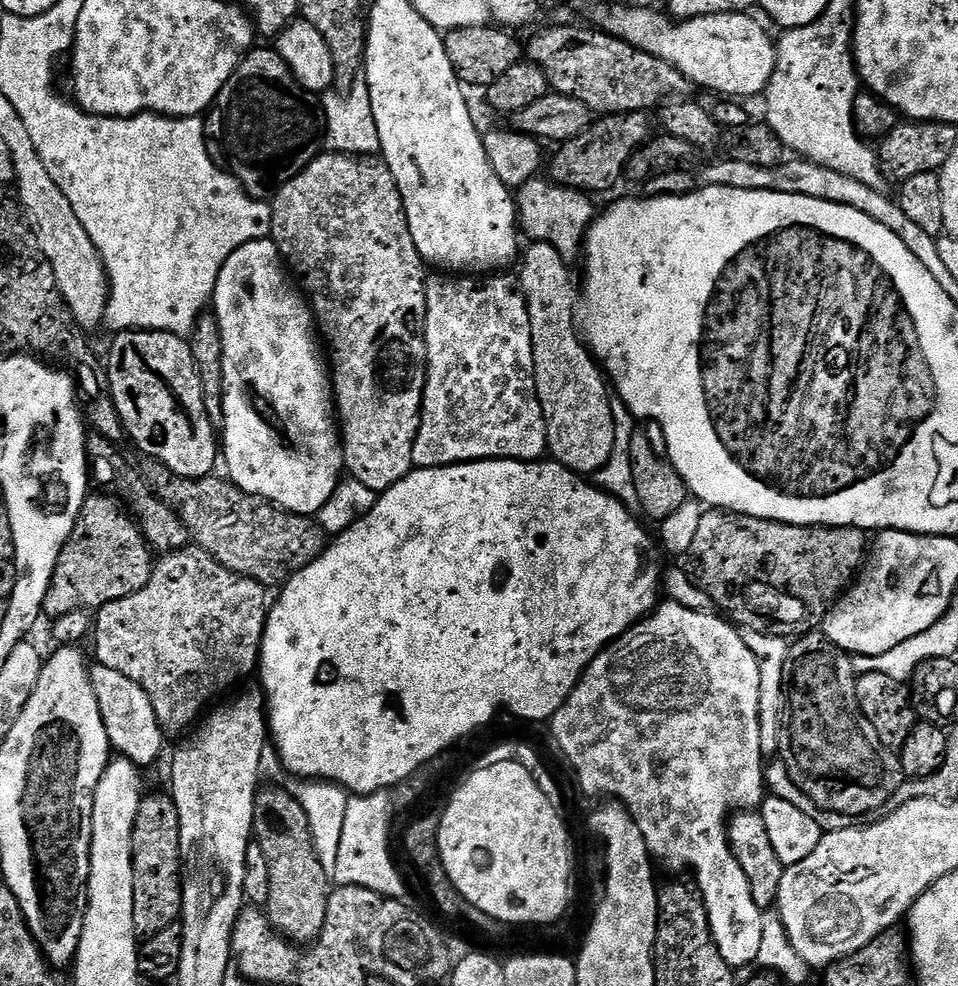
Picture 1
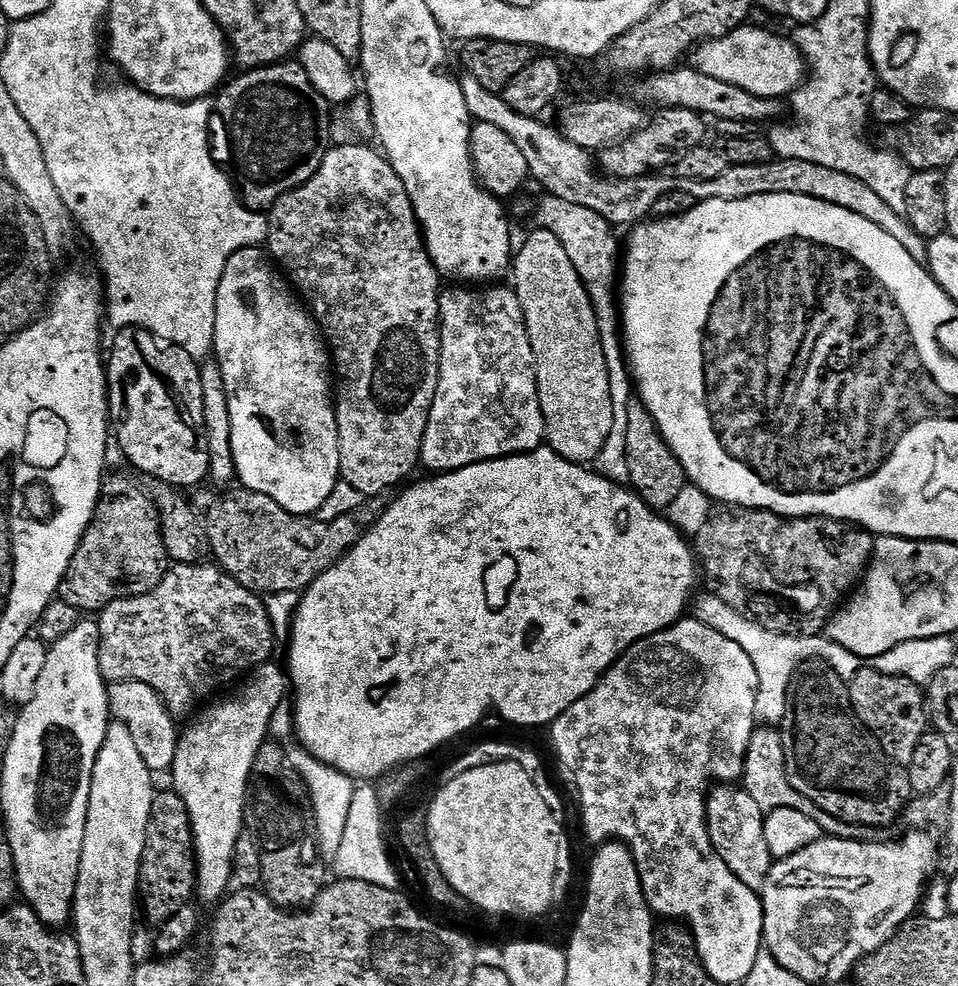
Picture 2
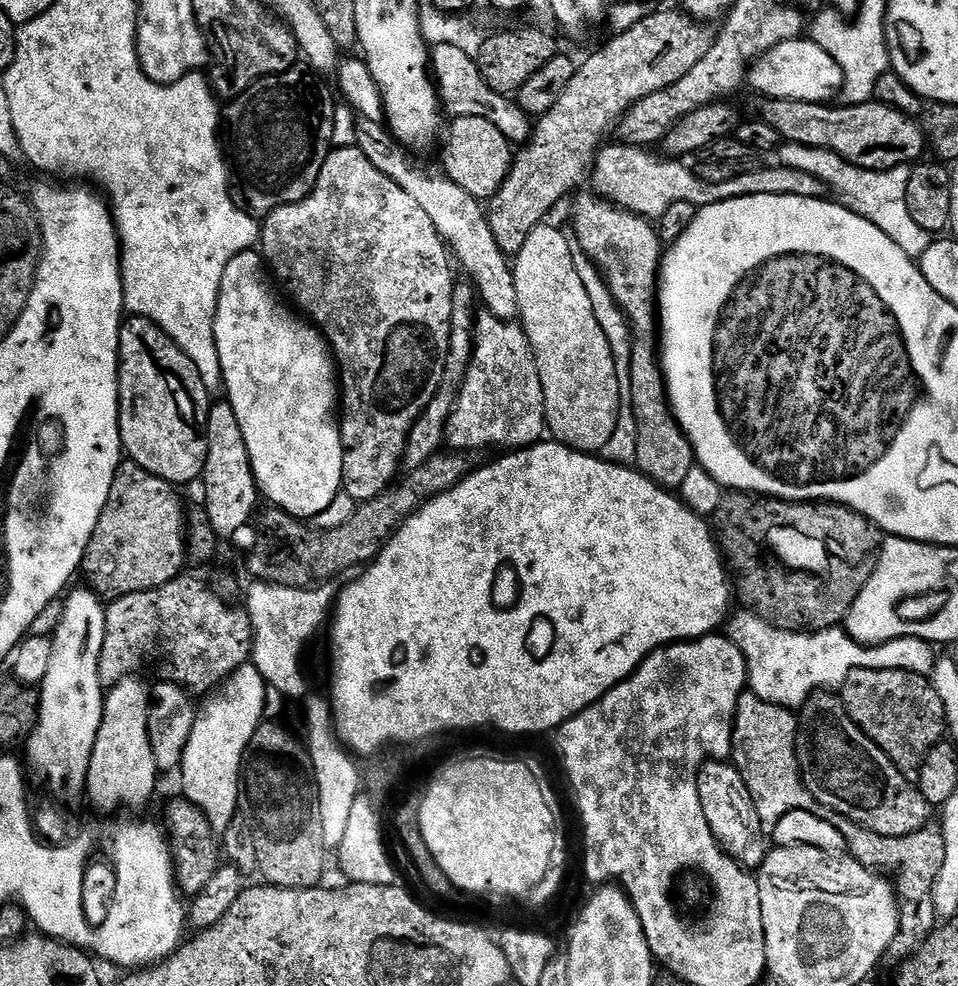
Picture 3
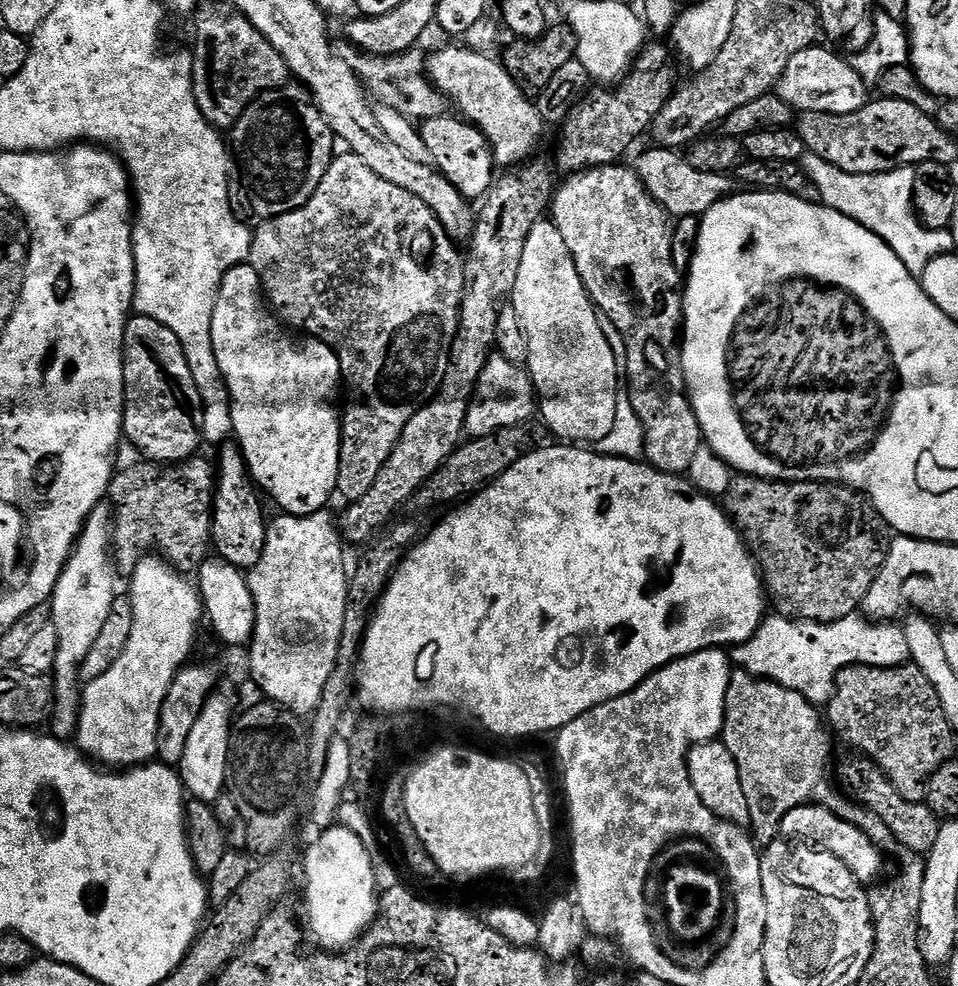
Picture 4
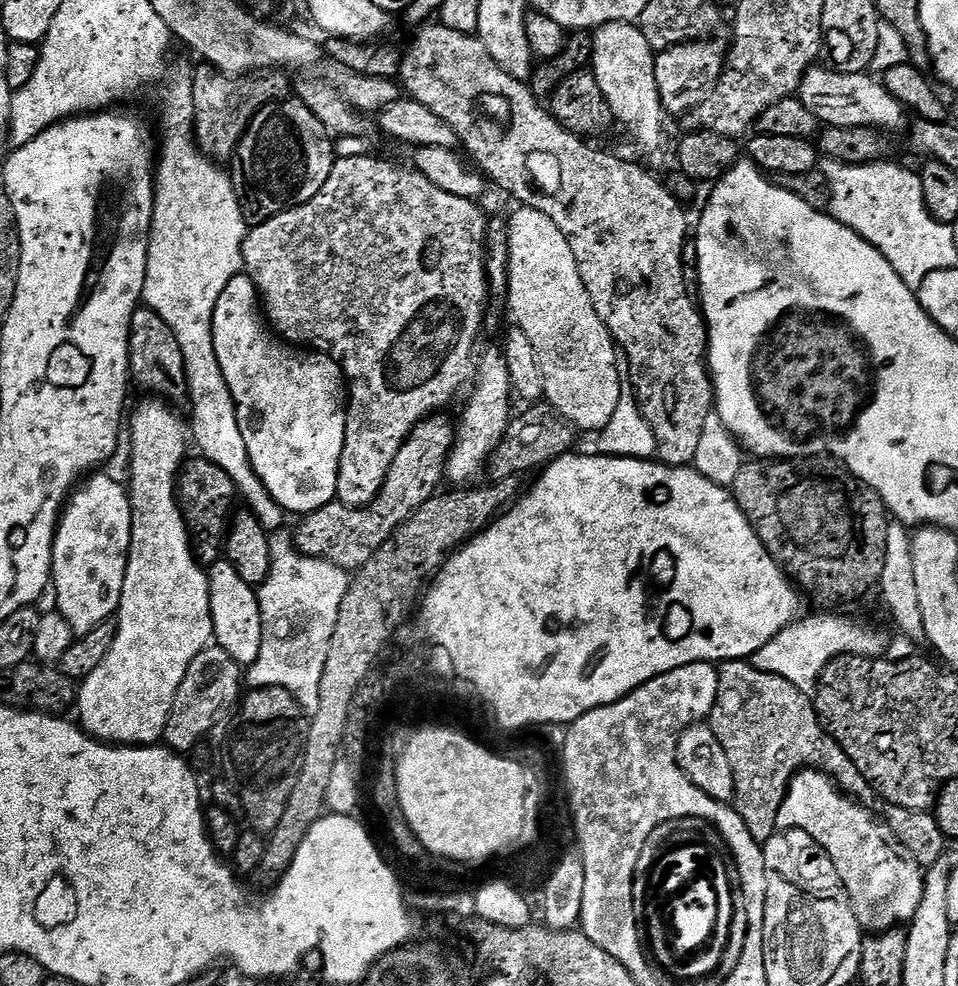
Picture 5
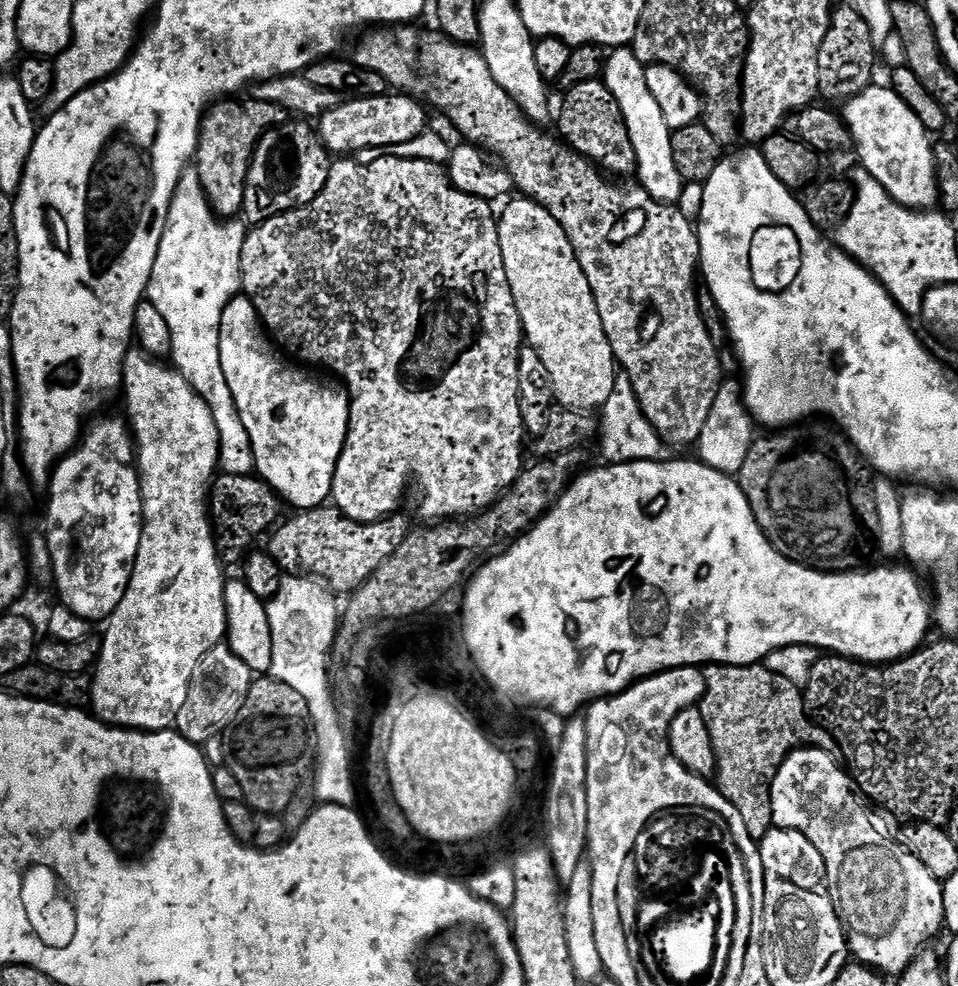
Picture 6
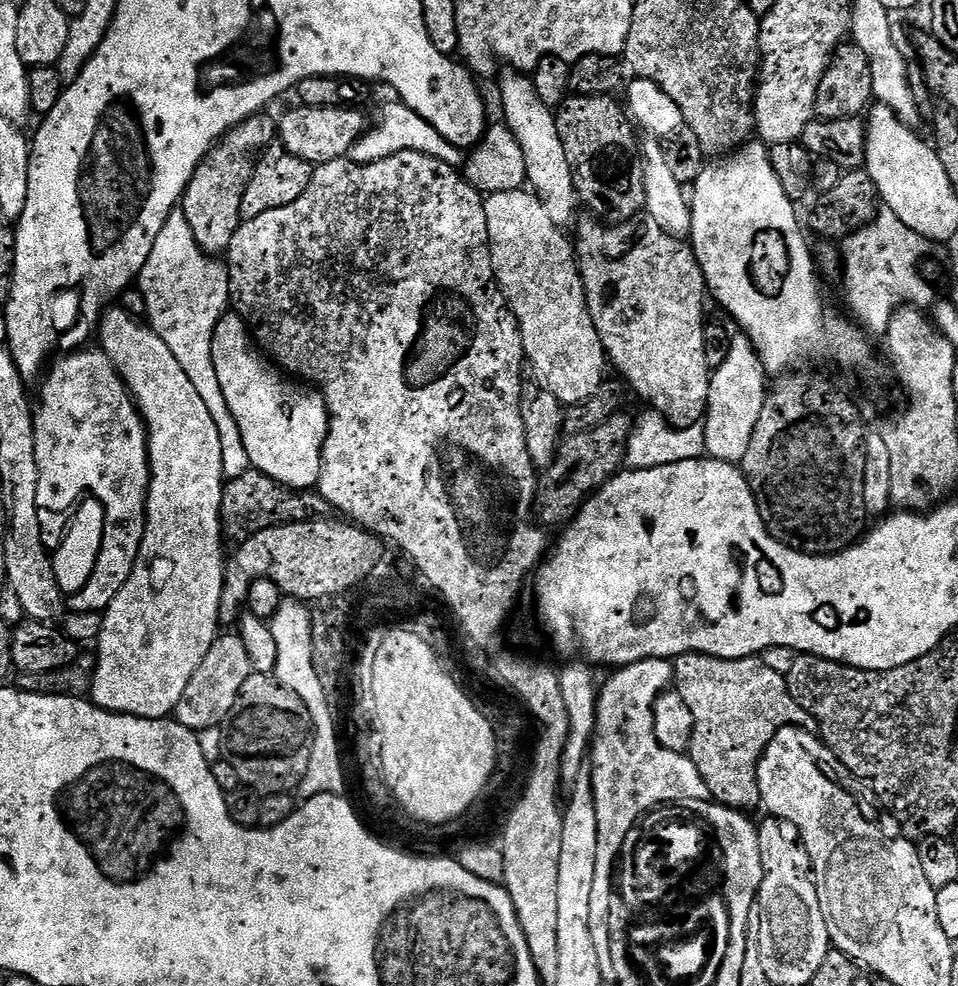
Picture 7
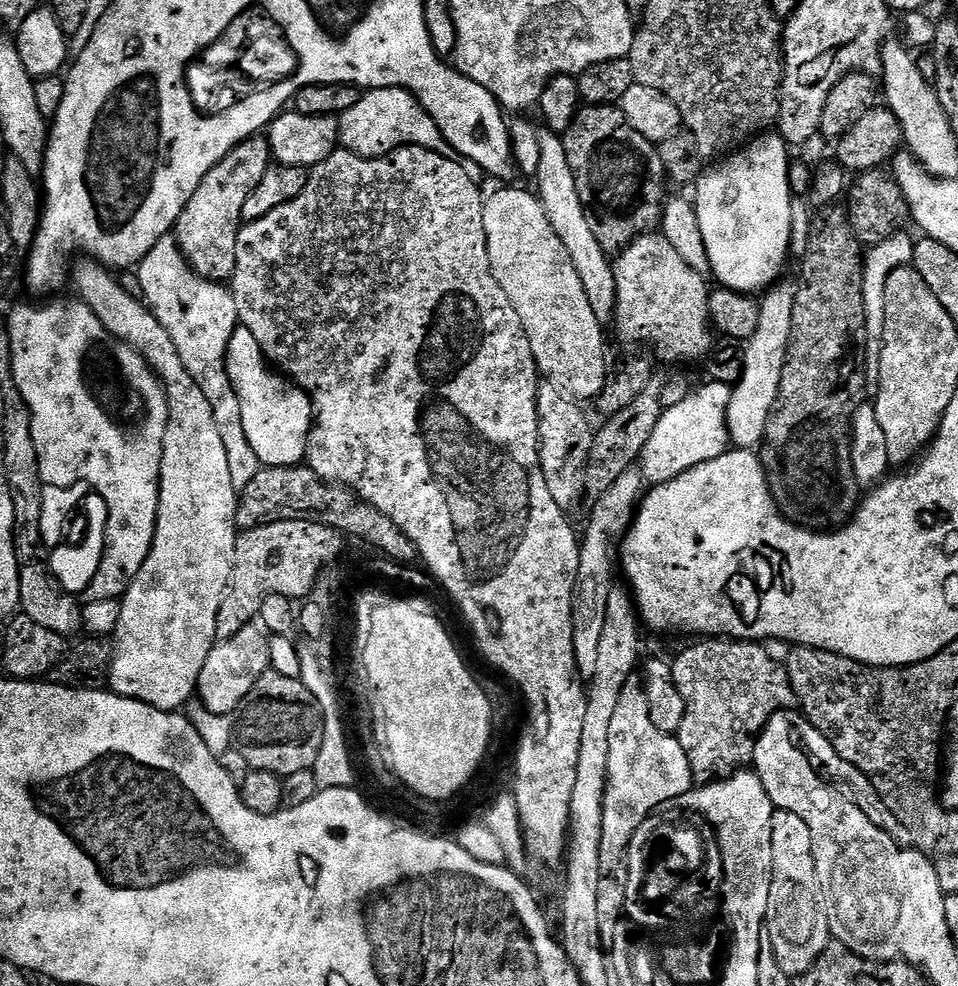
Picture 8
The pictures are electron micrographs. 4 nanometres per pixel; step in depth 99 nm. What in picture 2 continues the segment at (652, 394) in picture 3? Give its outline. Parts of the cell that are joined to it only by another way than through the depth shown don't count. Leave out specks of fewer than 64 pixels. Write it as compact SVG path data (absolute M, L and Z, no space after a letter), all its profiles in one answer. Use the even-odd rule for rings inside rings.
M632 398L627 411L626 466L630 466L628 484L636 495L643 498L653 510L666 510L686 483L682 462L670 450L656 425L656 419L646 410L643 400Z

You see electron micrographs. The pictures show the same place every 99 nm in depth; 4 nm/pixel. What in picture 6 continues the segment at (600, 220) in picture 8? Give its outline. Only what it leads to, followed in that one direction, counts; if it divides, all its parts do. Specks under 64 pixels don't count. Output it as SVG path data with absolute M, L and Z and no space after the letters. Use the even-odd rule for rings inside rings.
M603 79L582 81L567 89L563 95L564 101L560 104L561 133L559 132L563 143L613 177L631 177L636 171L634 147L631 145L618 102L605 86Z

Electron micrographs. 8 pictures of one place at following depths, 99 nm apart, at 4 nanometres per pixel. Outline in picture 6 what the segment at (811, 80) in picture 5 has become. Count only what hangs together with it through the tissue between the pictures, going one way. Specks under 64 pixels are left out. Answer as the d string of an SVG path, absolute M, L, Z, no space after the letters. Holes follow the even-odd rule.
M870 86L859 92L857 96L851 96L842 108L844 121L848 123L852 135L854 152L860 155L859 167L870 173L899 204L905 204L907 208L913 210L935 209L938 204L938 191L933 137L924 128L918 114L898 96L891 86L876 87Z

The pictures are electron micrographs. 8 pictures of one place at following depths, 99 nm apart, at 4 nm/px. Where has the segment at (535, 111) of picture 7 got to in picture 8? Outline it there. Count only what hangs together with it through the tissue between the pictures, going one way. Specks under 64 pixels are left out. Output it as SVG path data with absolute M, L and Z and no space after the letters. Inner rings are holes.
M558 134L541 137L539 166L535 179L540 186L538 195L547 212L551 228L558 234L559 240L570 254L571 261L574 262L575 269L578 270L579 277L582 279L582 284L589 287L592 280L586 268L587 264L602 264L608 260L608 256L594 238L593 224L587 217L581 199L578 198L573 171L570 170L569 160L566 158L564 141Z

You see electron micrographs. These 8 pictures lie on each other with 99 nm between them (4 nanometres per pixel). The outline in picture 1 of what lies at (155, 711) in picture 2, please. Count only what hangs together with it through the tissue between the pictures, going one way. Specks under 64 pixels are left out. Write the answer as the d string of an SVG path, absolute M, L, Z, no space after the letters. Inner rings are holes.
M99 662L93 663L90 671L94 692L98 698L98 708L102 710L109 745L115 751L117 748L120 751L117 753L121 757L131 760L137 766L154 763L164 748L166 733L154 714L154 706L146 690L142 690L138 682L126 678L126 674L118 674L118 670L110 670L110 666L102 666Z

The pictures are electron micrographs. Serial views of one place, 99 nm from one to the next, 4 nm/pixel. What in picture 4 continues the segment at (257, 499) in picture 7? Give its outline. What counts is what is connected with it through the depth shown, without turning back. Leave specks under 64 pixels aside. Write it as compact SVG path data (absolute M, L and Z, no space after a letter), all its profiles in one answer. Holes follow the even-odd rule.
M197 454L190 460L171 465L170 470L155 462L139 462L140 464L130 465L125 472L117 471L113 475L108 496L114 509L112 546L117 573L135 572L140 561L153 549L181 574L195 573L204 560L209 558L212 548L212 500L216 496L216 469L211 459L203 460L202 457L203 455Z

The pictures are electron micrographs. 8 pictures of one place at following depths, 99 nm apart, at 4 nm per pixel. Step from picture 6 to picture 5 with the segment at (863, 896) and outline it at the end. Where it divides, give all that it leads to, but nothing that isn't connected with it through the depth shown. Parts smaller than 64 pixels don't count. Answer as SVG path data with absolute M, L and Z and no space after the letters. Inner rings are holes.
M808 770L803 774L797 774L790 782L788 793L782 802L782 810L778 810L776 827L780 830L802 830L810 834L810 838L814 838L814 842L818 842L822 850L826 850L830 862L834 862L834 870L838 870L840 884L852 902L860 927L865 933L879 934L912 921L924 897L926 872L920 867L916 856L910 854L910 850L903 848L889 835L882 827L881 821L879 824L878 821L872 820L871 814L864 808L867 807L861 806L851 796L844 795L830 776L825 776L823 772Z

